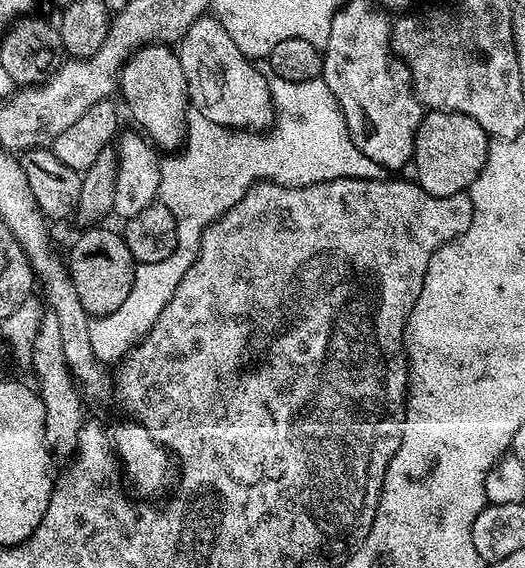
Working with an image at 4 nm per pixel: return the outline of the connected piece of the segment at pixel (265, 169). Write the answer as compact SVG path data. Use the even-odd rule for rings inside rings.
M274 78L271 90L276 115L275 126L268 132L270 133L269 143L257 136L260 134L242 133L237 129L221 127L215 121L203 117L203 113L190 110L187 116L183 146L176 153L166 154L161 160L161 180L157 190L160 203L167 205L167 209L171 209L175 217L177 244L171 257L167 257L167 261L138 263L134 266L131 293L127 293L127 301L123 301L123 305L119 305L115 313L90 318L91 346L95 348L95 357L99 357L102 363L120 364L148 336L157 318L163 313L167 303L171 301L179 281L183 281L183 275L197 260L197 255L201 252L201 238L205 230L228 213L232 207L237 206L237 203L248 194L254 185L266 182L278 183L281 187L306 187L316 183L327 183L331 179L386 178L385 168L371 161L371 157L364 155L359 145L355 145L347 129L347 121L339 109L339 101L335 101L331 89L327 89L324 78L298 83Z

